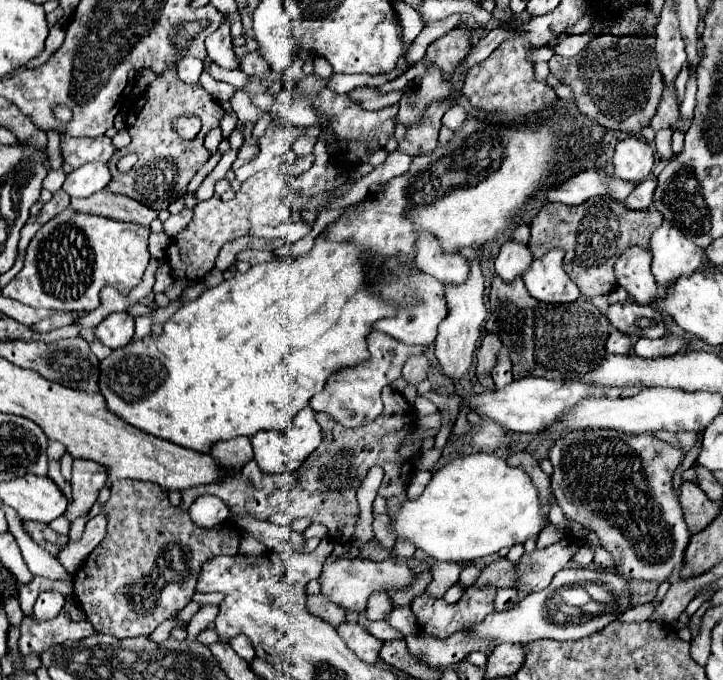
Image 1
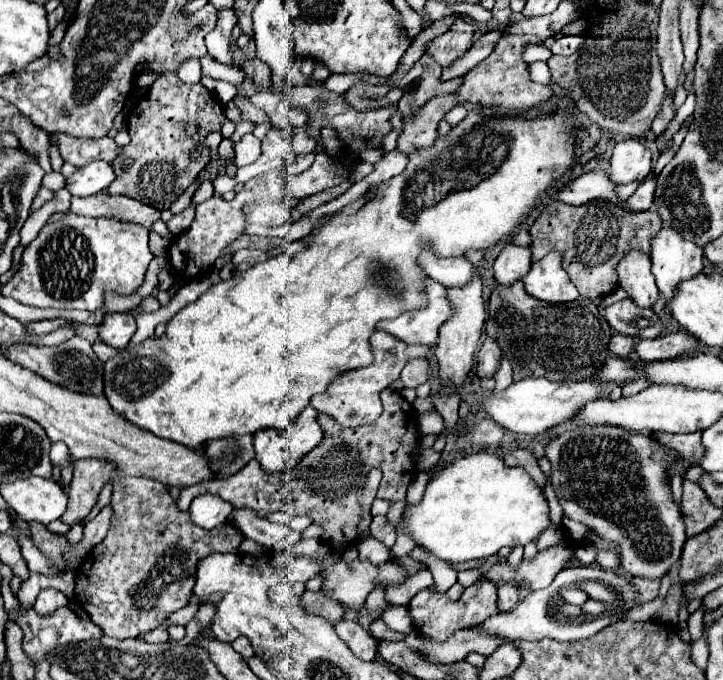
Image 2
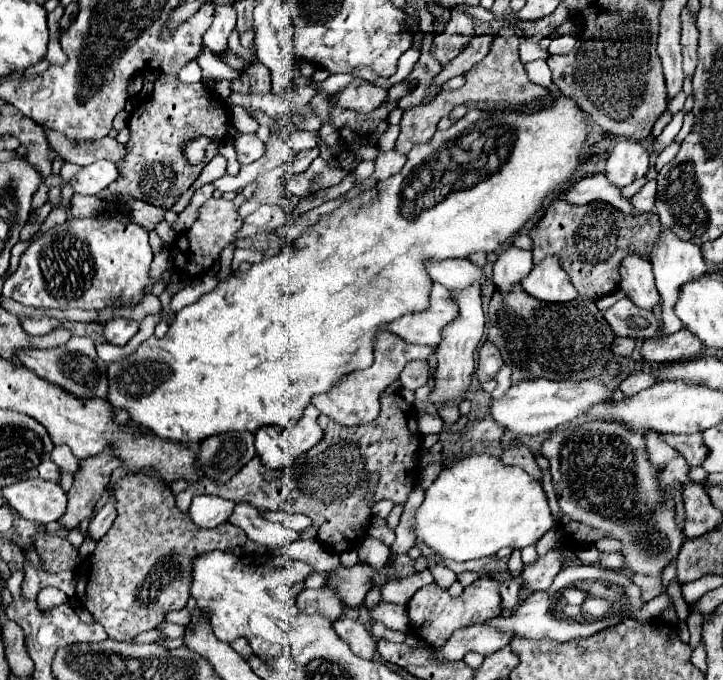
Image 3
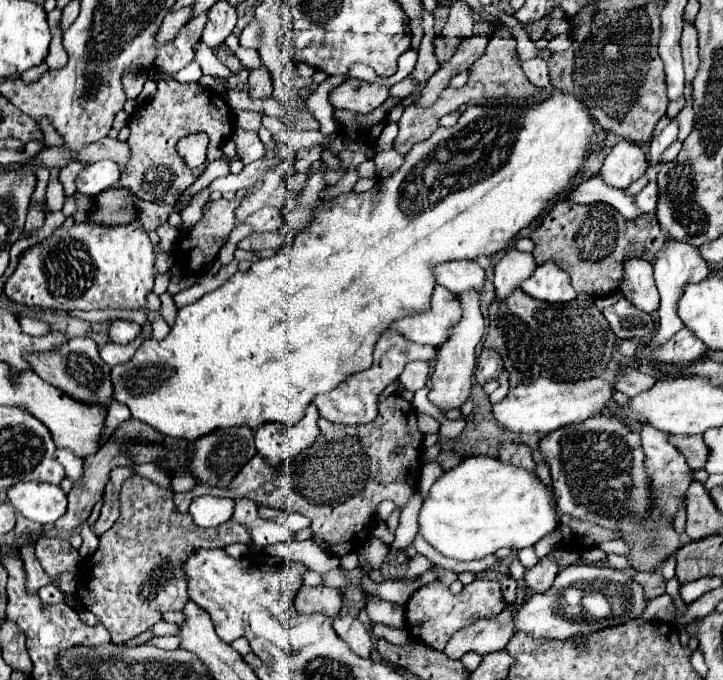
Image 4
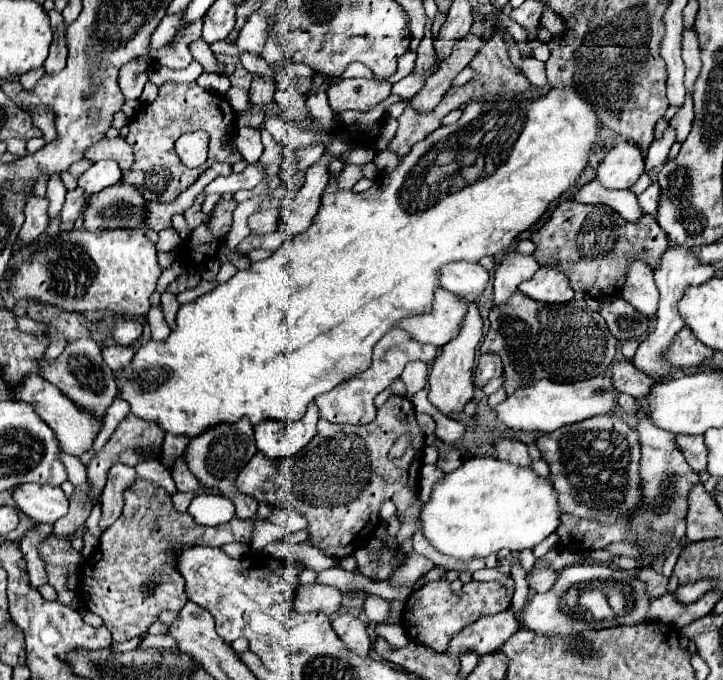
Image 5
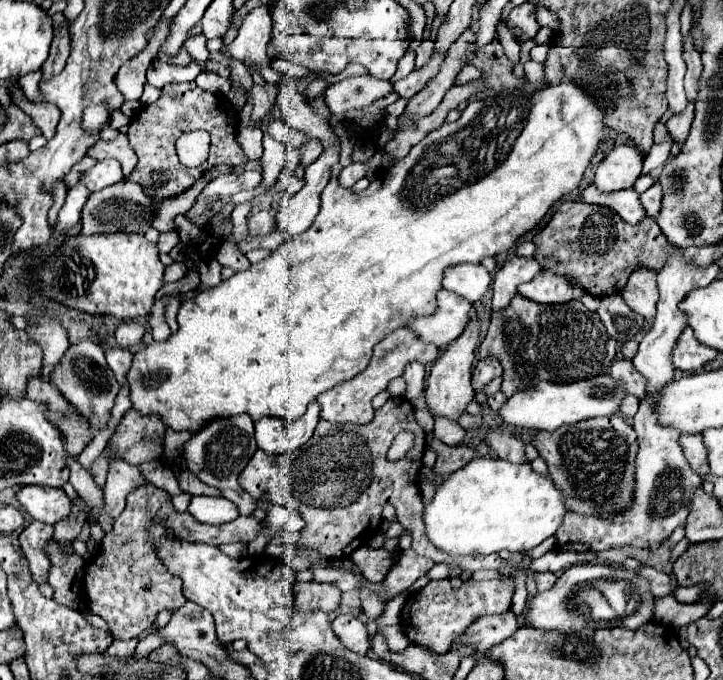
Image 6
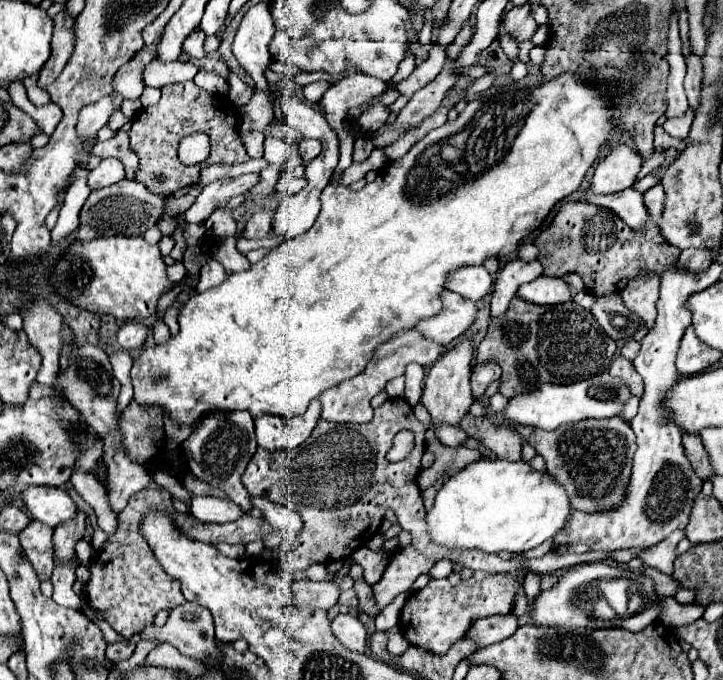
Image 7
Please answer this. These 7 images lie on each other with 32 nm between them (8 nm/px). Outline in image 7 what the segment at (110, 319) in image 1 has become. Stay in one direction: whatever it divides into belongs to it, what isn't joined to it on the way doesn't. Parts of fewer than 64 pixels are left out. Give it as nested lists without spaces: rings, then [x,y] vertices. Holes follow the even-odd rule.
[[[126,322],[118,330],[118,344],[124,350],[142,350],[146,346],[146,338],[150,328],[144,322]]]

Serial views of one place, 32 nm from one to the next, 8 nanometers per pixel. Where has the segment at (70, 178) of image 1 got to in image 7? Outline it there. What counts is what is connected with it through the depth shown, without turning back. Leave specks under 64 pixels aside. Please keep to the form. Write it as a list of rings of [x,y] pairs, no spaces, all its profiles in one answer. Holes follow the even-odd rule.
[[[106,158],[100,162],[98,168],[90,170],[88,174],[88,186],[92,190],[96,188],[104,188],[104,186],[112,186],[120,180],[126,178],[126,170],[122,166],[122,162],[118,162],[118,158]]]

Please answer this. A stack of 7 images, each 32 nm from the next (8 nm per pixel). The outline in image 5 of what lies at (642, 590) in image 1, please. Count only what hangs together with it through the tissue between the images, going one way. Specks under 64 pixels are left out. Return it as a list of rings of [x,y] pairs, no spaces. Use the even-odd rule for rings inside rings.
[[[640,568],[636,572],[636,576],[646,582],[648,594],[652,598],[660,598],[660,596],[668,594],[668,578],[660,570],[656,570],[656,568]]]

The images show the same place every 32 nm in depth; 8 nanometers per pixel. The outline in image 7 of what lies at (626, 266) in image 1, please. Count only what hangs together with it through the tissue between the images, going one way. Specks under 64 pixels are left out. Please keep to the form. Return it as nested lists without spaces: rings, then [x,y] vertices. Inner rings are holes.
[[[644,274],[630,280],[628,286],[622,290],[626,308],[638,314],[648,330],[652,330],[656,322],[656,302],[658,302],[658,292],[660,292],[658,288],[660,288],[660,276]]]

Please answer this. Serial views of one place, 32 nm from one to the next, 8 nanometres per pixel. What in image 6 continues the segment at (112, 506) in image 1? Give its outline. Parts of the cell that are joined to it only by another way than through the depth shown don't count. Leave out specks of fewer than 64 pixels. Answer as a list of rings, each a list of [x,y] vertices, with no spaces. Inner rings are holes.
[[[152,484],[140,486],[128,496],[128,504],[124,512],[116,518],[114,528],[106,538],[102,540],[102,546],[94,554],[94,558],[84,566],[86,578],[84,578],[84,590],[90,612],[102,616],[110,630],[114,632],[116,640],[130,640],[140,634],[144,634],[152,624],[160,610],[176,610],[186,602],[182,594],[182,582],[168,574],[168,570],[162,566],[162,562],[156,558],[156,550],[146,534],[146,526],[150,518],[162,518],[166,520],[166,526],[178,534],[178,538],[190,540],[190,542],[206,542],[212,546],[220,546],[224,542],[252,542],[262,530],[264,522],[250,518],[236,518],[222,526],[212,524],[200,524],[196,522],[188,512],[180,514],[174,510],[170,502],[170,494],[166,490],[160,490]]]

